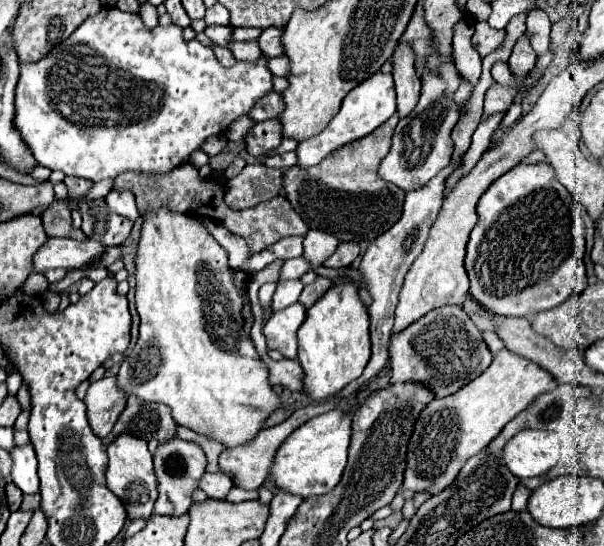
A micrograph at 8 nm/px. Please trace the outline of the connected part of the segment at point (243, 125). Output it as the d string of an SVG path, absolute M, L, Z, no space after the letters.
M241 116L241 118L233 120L233 122L229 124L227 132L225 132L227 140L233 140L233 142L239 142L239 144L243 144L245 132L247 132L247 130L249 130L253 124L255 124L255 122L253 122L249 116Z

